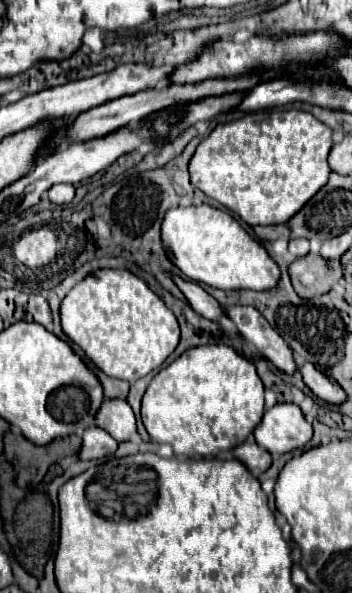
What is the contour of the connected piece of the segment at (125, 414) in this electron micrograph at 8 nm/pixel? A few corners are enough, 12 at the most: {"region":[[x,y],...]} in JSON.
{"region":[[107,399],[97,425],[119,443],[137,435],[127,401]]}

